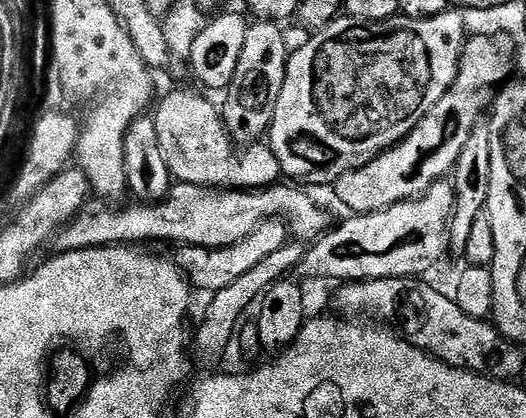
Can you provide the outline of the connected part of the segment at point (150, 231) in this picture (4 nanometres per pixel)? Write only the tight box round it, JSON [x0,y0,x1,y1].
[55,181,331,252]

